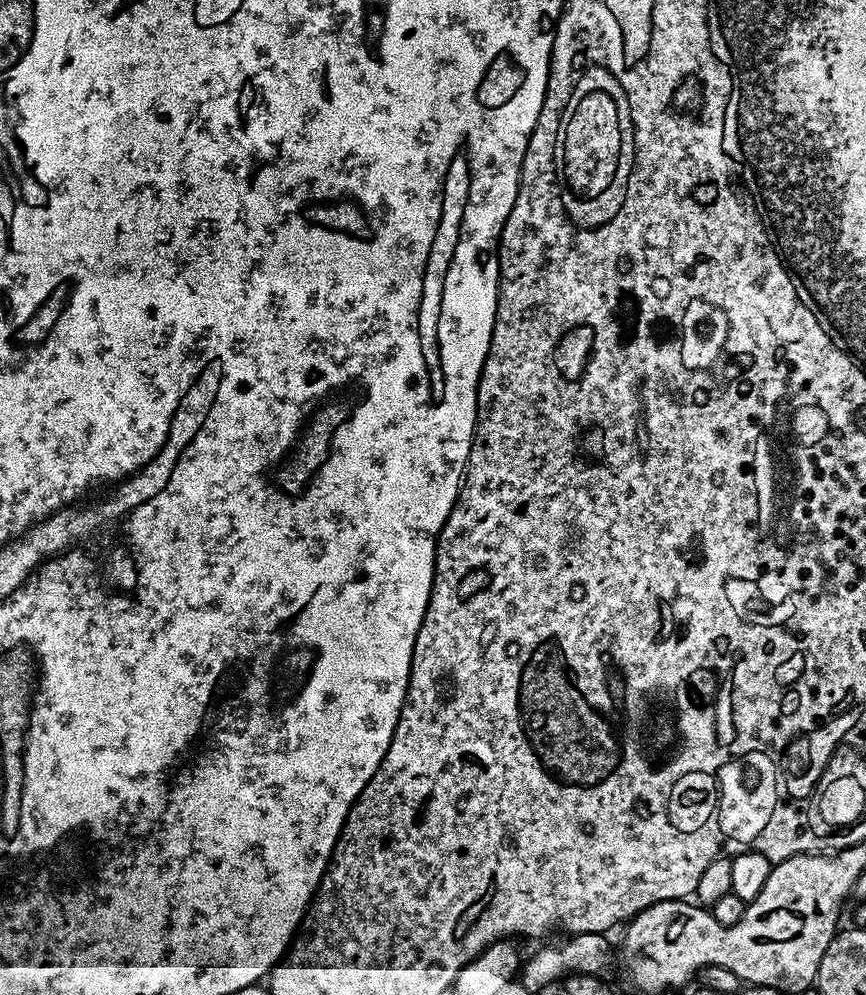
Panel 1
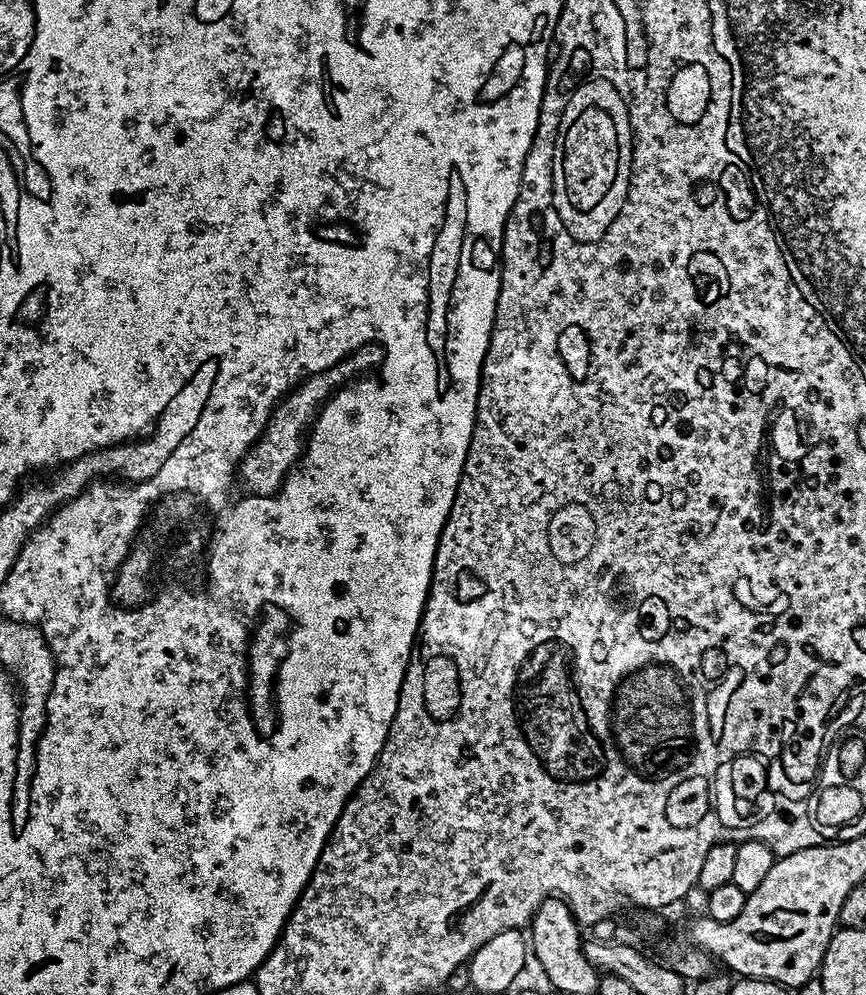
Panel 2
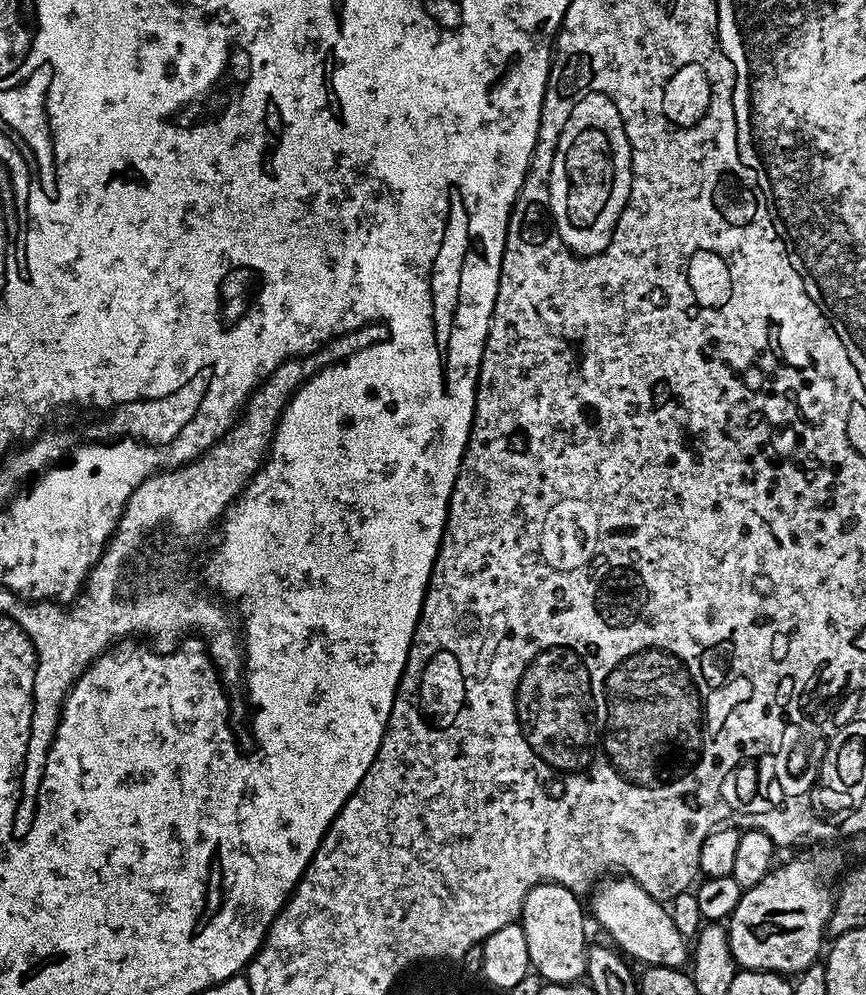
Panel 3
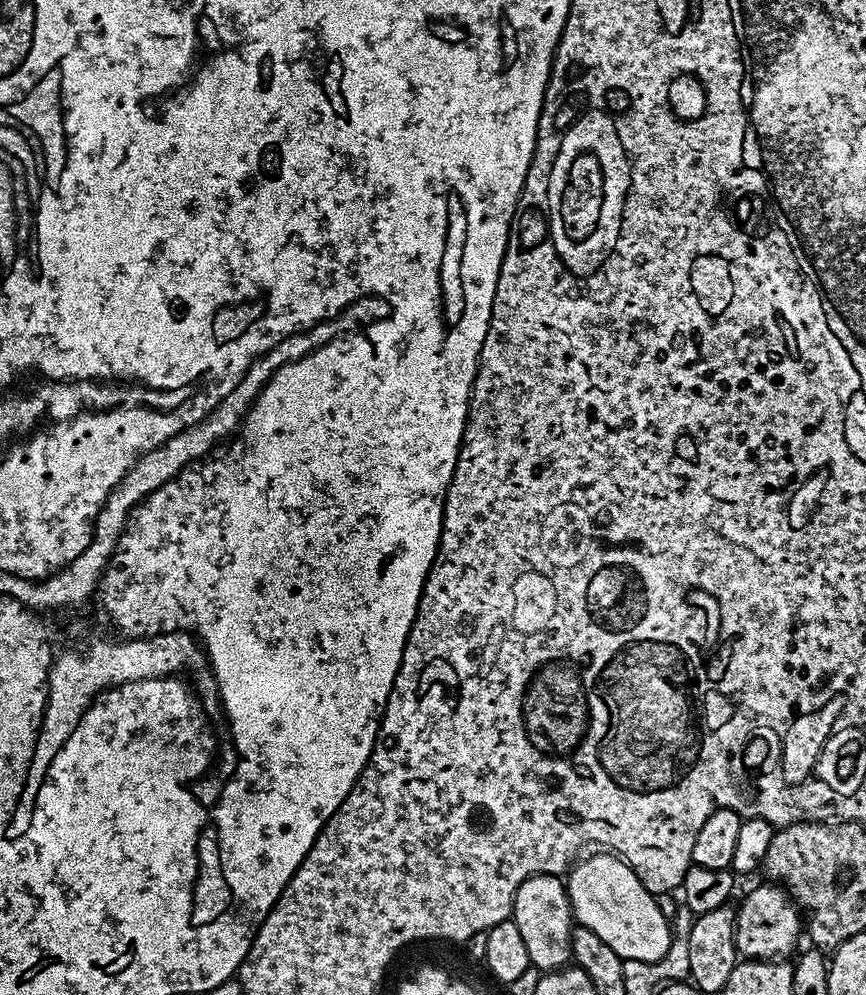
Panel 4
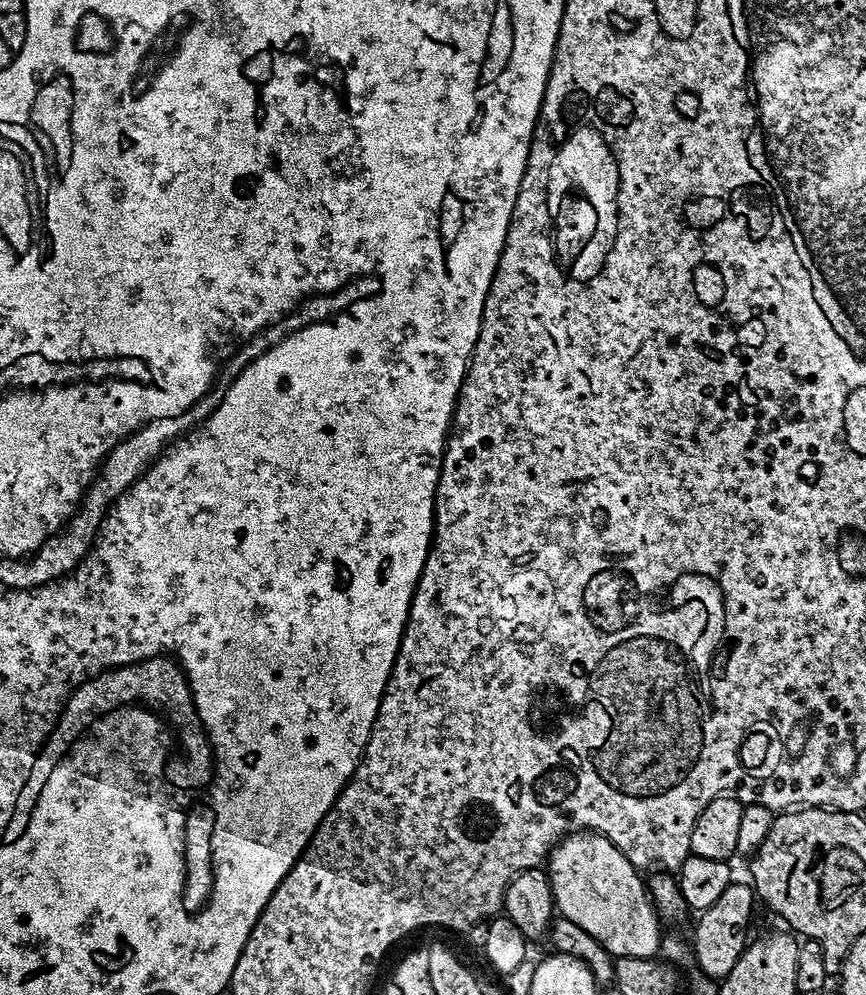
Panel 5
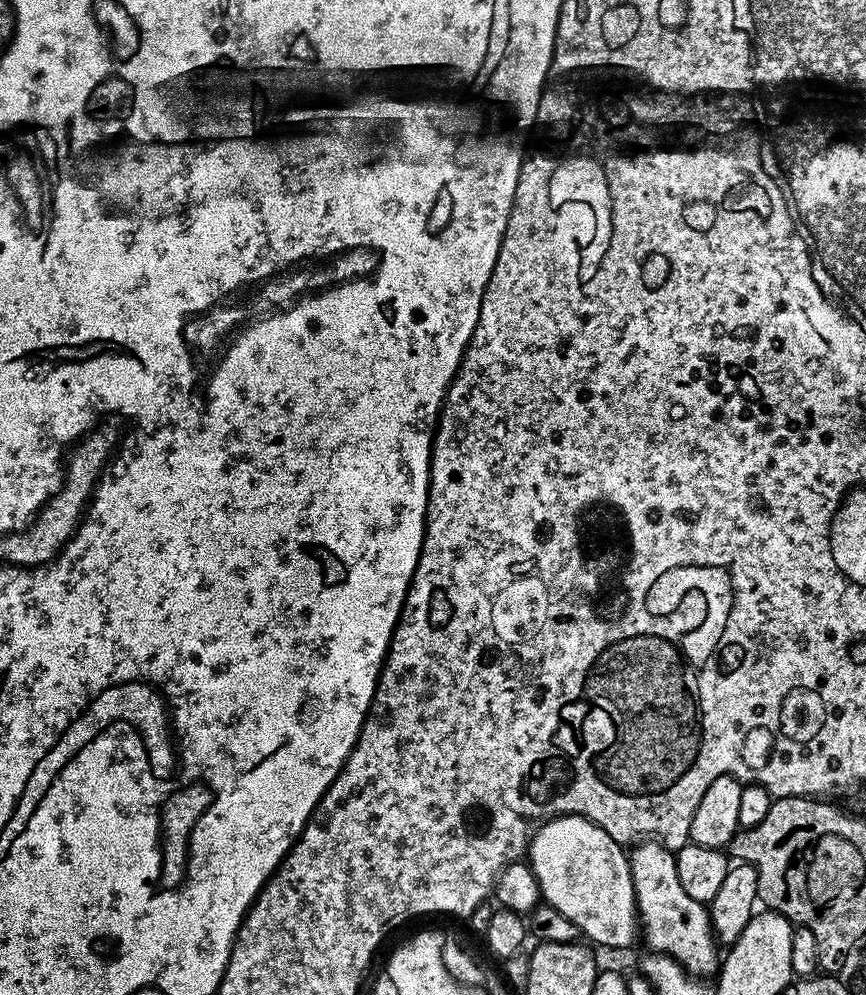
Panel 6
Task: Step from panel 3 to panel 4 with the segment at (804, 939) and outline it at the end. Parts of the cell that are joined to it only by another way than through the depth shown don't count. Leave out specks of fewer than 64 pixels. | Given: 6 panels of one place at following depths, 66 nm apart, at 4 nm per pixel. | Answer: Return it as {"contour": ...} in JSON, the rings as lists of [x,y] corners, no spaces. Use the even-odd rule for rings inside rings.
{"contour":[[[763,883],[736,908],[736,950],[744,958],[784,958],[802,936],[802,916],[779,883]]]}

